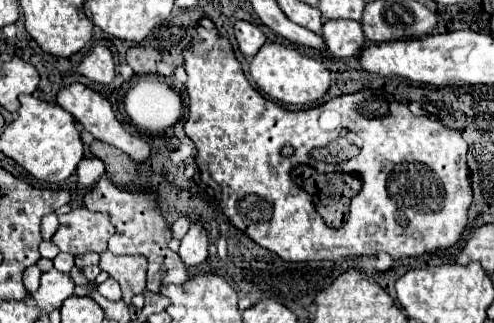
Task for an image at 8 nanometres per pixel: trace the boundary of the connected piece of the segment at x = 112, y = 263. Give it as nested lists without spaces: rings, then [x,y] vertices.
[[[103,251],[99,267],[107,271],[115,281],[119,281],[123,299],[127,303],[145,291],[147,259],[143,259],[143,255],[113,255],[111,251]]]

